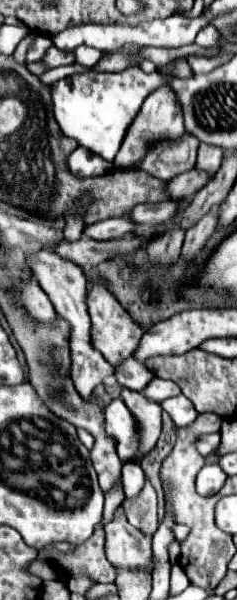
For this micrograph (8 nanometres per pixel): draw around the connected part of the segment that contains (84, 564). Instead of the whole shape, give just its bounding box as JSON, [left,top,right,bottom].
[51,527,115,583]

